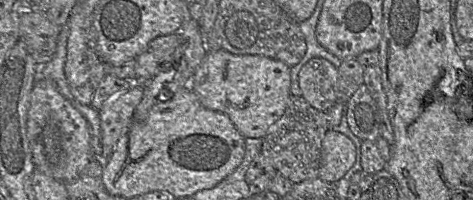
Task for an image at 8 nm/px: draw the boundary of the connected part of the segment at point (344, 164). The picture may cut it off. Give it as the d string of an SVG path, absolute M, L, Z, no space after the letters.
M329 129L322 140L321 162L318 177L334 184L354 165L355 144L343 133Z

